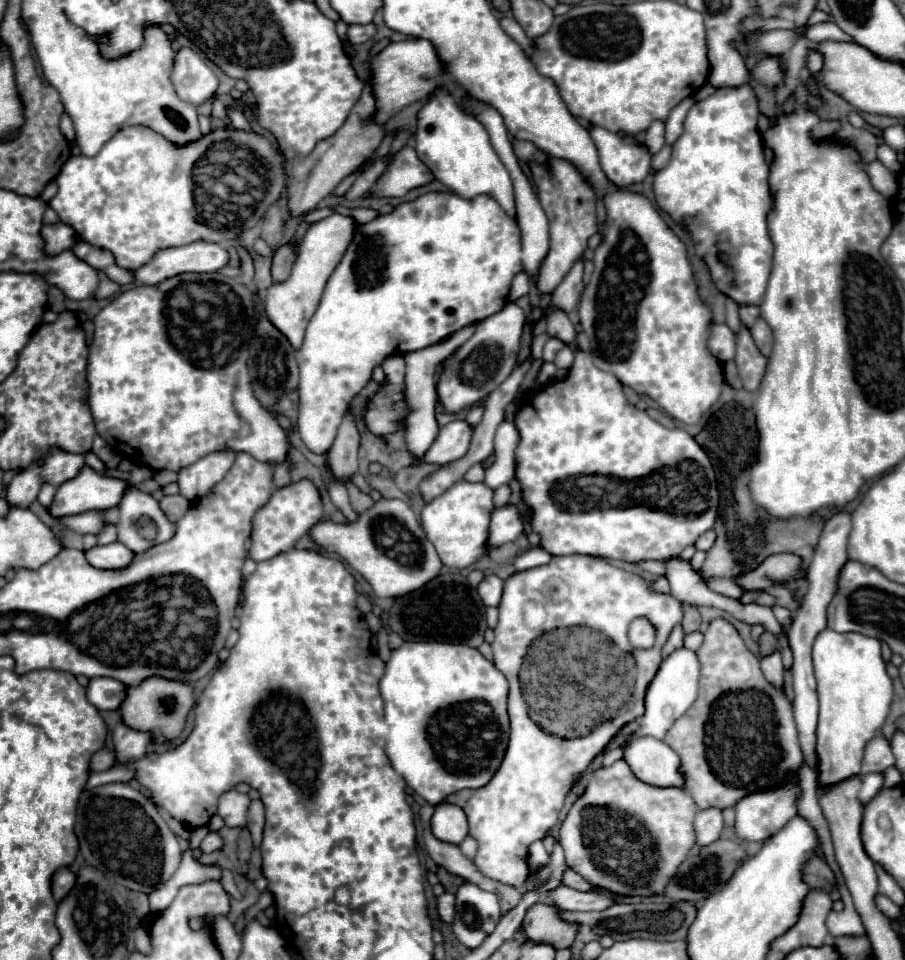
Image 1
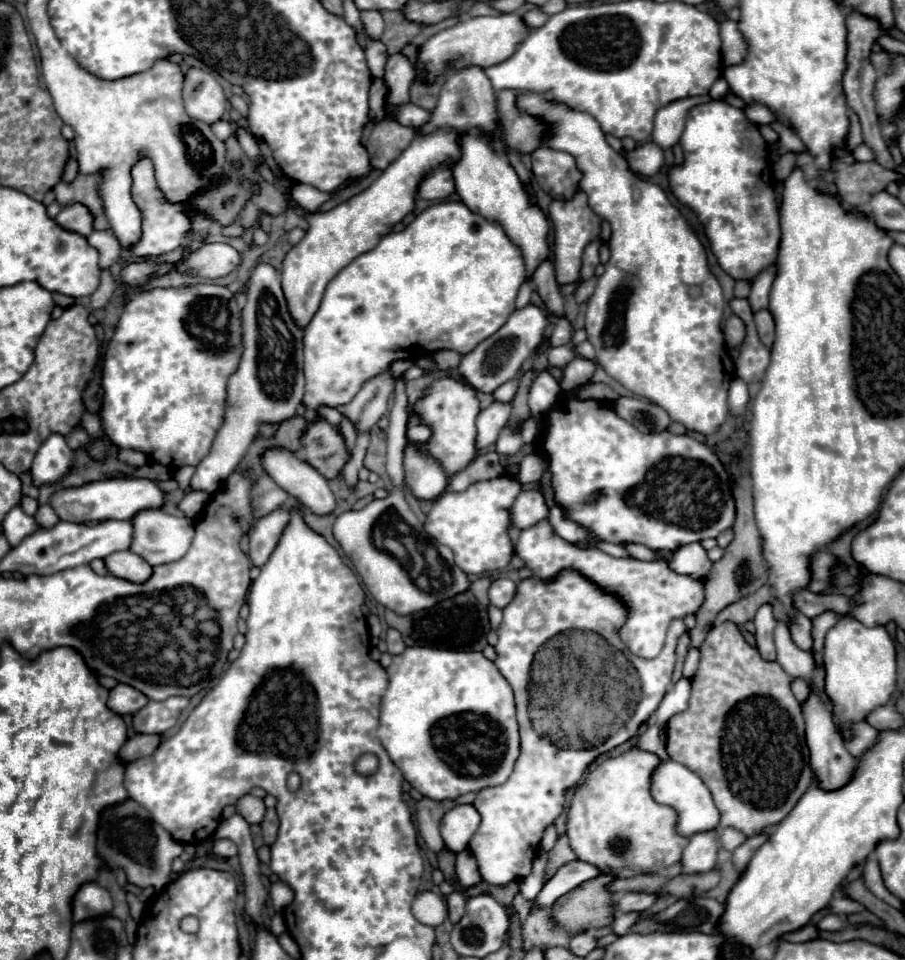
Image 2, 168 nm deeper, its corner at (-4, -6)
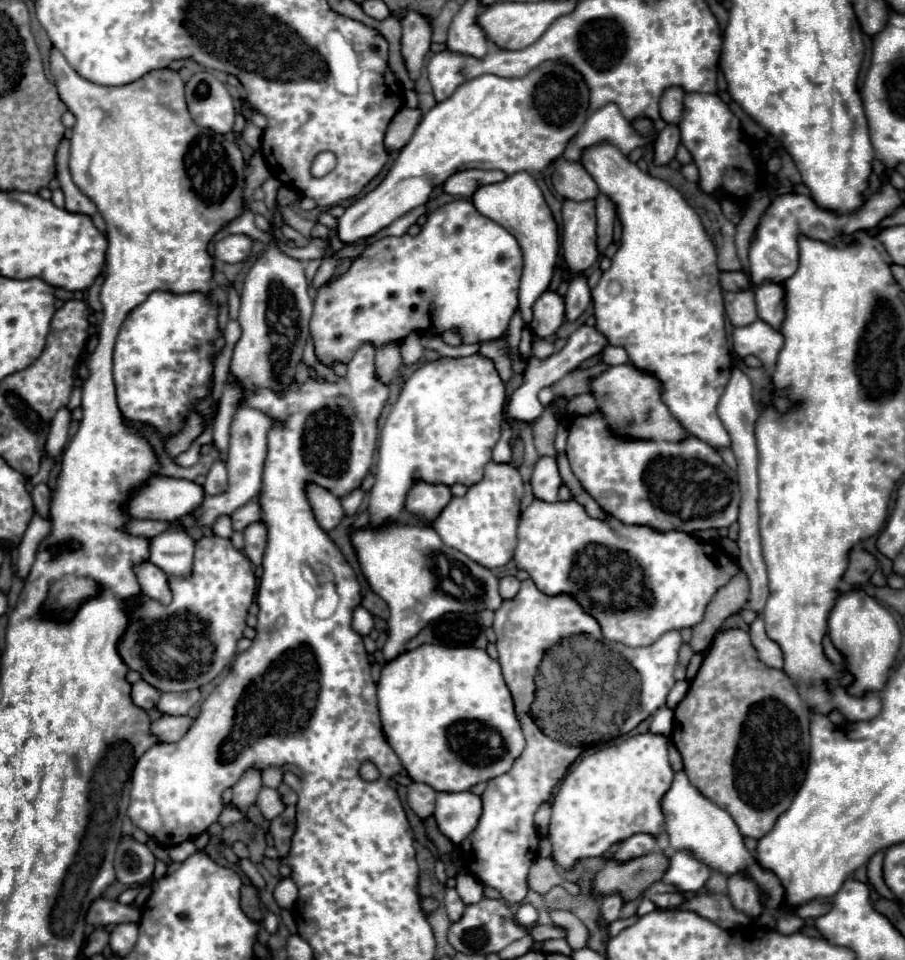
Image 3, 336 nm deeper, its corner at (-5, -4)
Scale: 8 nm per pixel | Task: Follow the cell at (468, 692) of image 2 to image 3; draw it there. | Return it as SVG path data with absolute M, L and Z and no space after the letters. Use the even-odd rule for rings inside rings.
M423 644L413 651L405 651L383 665L377 699L387 743L401 759L409 777L435 791L469 791L481 781L495 779L507 773L525 749L525 737L515 717L513 699L503 681L501 667L485 649Z

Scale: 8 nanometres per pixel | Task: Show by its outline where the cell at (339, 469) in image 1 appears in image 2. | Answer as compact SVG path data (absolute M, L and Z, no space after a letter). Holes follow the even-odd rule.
M384 369L376 377L368 379L358 395L340 407L340 413L348 415L356 429L372 429L376 421L386 413L388 397L394 391L394 375L390 369Z

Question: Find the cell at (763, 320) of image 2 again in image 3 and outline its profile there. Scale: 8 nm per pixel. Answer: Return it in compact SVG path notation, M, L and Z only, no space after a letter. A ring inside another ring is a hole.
M763 283L755 289L755 303L757 303L757 315L761 321L771 325L773 329L779 329L785 317L783 309L783 289L779 283Z

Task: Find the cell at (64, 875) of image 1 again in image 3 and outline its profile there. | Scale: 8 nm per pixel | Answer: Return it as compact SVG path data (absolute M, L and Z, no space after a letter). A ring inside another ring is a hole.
M99 897L91 903L87 911L87 925L103 927L109 923L137 923L141 911L133 905L121 905L119 901L109 901Z

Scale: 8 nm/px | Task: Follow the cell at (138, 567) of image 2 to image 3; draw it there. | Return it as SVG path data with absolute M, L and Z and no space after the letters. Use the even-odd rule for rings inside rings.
M143 561L143 563L137 563L133 567L133 571L135 571L135 577L145 595L159 599L161 603L171 601L171 591L167 587L167 575L159 567L155 567L149 561Z

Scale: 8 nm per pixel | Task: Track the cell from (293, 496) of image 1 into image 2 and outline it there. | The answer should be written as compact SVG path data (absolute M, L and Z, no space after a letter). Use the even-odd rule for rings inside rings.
M280 507L276 511L272 511L268 517L258 519L250 531L248 531L248 539L250 539L250 559L256 567L262 567L268 557L272 555L274 547L278 545L278 539L284 531L284 527L290 521L290 513L288 507Z

